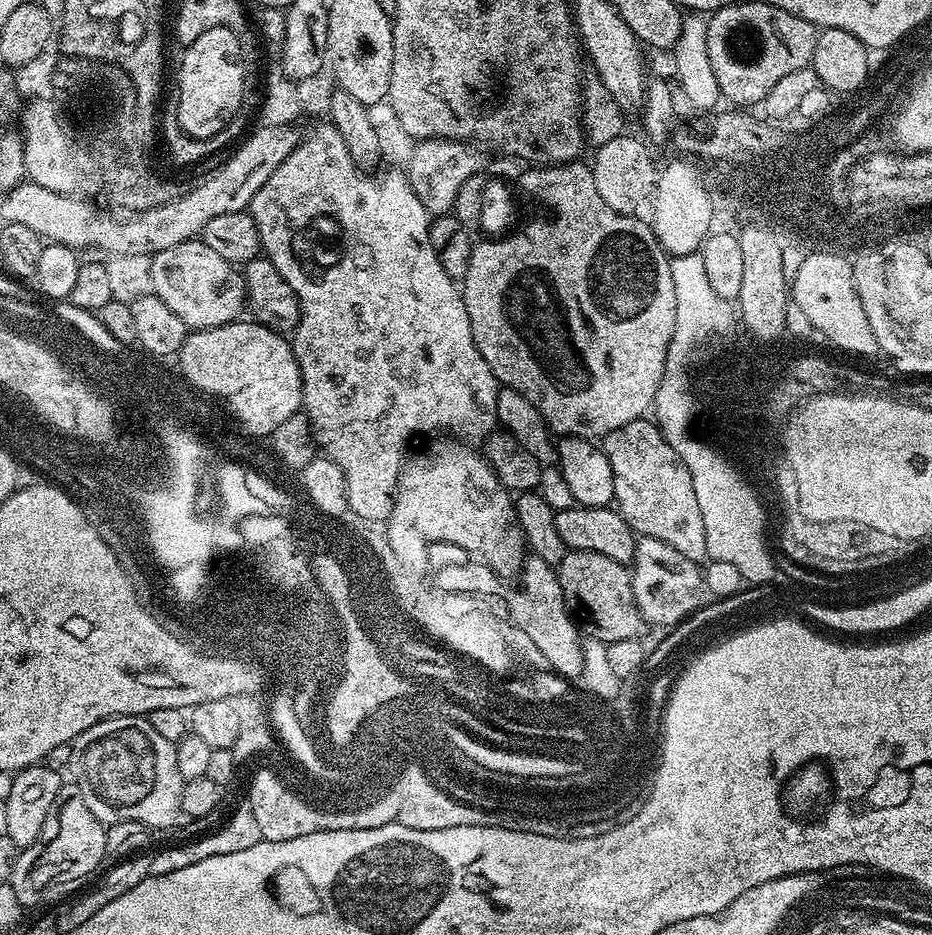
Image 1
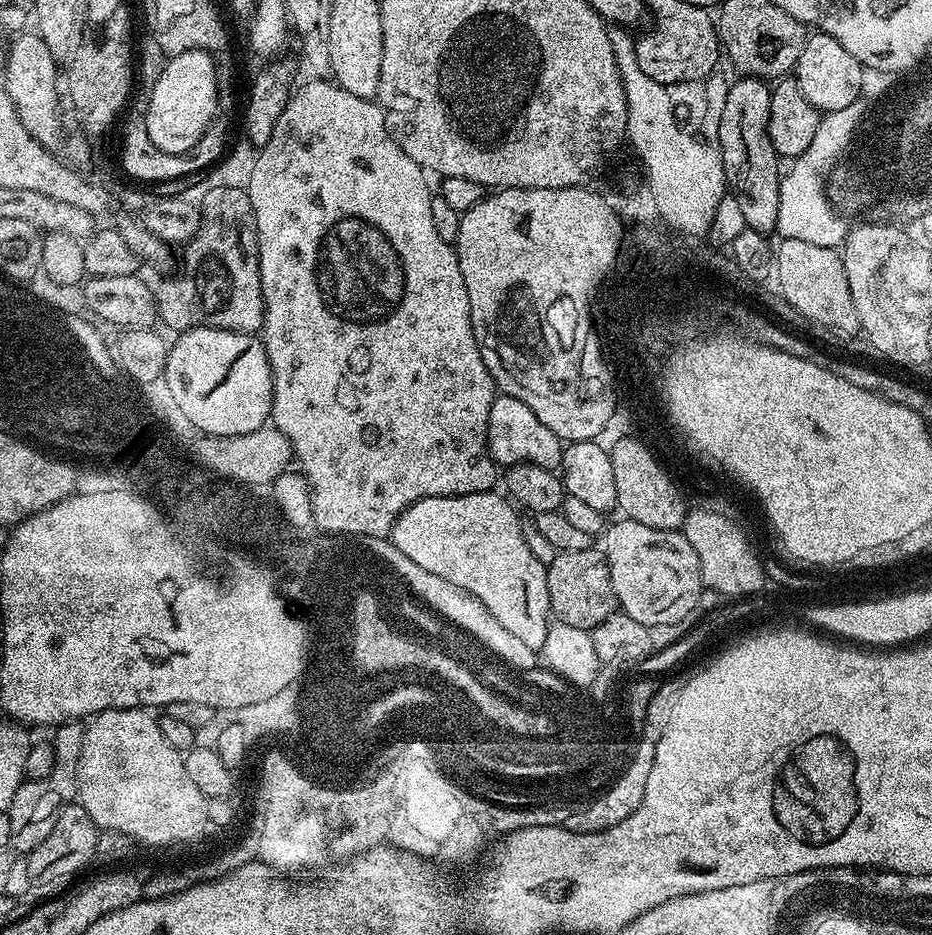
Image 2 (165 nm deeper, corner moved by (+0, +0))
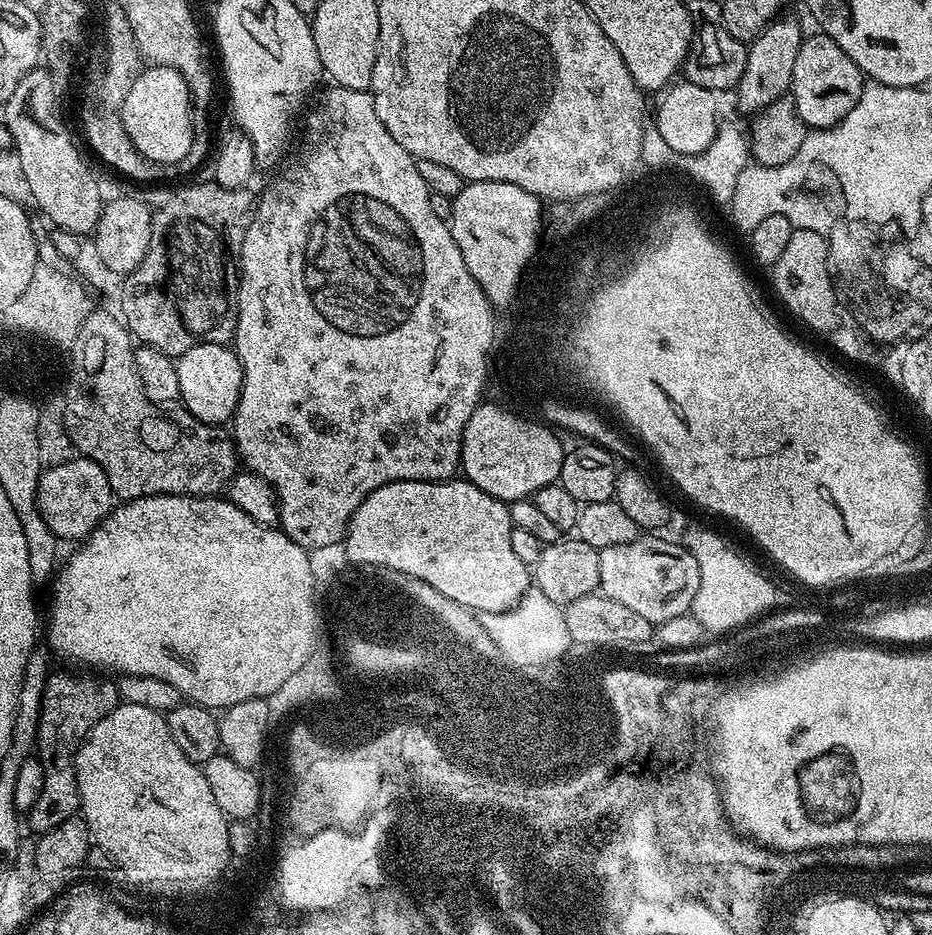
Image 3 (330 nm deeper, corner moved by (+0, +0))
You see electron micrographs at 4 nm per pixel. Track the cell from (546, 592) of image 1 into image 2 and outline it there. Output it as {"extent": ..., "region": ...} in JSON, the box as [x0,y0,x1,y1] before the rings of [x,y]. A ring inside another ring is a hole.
{"extent":[390,490,552,650],"region":[[[496,490],[422,498],[408,507],[394,522],[390,541],[398,546],[402,554],[406,554],[406,558],[418,562],[418,566],[424,567],[430,574],[438,574],[438,578],[454,582],[454,586],[467,592],[490,615],[498,618],[498,622],[502,622],[502,626],[506,626],[514,638],[522,638],[526,646],[538,650],[544,645],[552,616],[550,590],[546,584],[548,569],[542,562],[538,562],[538,558],[534,558],[534,554],[530,554],[530,546],[526,546],[526,538],[520,529],[521,519],[521,513]]]}

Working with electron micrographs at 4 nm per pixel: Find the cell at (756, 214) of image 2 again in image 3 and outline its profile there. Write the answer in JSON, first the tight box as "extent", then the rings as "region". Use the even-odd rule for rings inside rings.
{"extent":[734,14,806,114],"region":[[[781,14],[777,16],[772,23],[766,26],[766,30],[762,30],[762,34],[758,34],[755,40],[748,44],[746,70],[742,70],[742,78],[734,89],[736,100],[740,103],[740,108],[744,112],[758,114],[763,108],[770,106],[770,102],[789,95],[792,79],[794,78],[794,58],[798,58],[800,43],[804,41],[806,32],[805,29],[800,29],[800,24],[794,17],[788,15],[789,14]]]}

